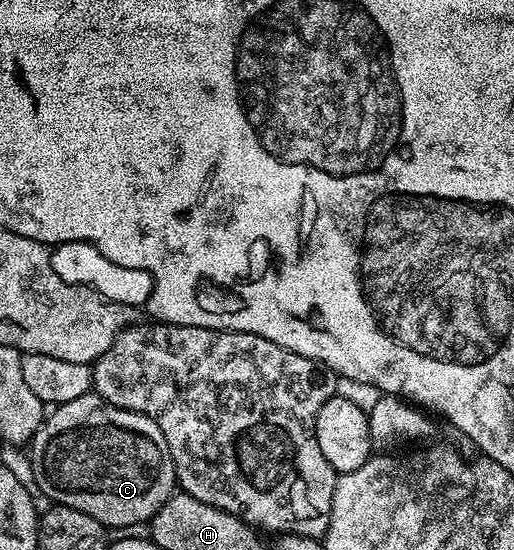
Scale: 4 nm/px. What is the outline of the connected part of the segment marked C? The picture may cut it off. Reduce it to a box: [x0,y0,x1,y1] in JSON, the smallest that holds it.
[30,392,178,529]

